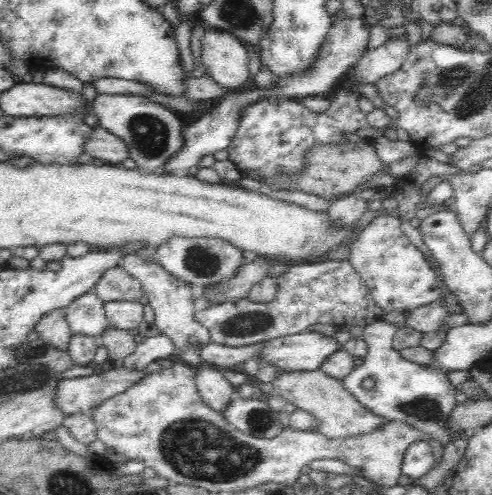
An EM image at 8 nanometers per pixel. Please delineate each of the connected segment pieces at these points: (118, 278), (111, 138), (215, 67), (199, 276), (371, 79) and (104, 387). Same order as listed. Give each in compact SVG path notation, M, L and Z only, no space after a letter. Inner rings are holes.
M114 266L104 272L94 288L95 293L104 302L144 301L142 283L125 271L122 266Z
M93 126L83 144L83 152L92 158L100 158L108 165L120 165L129 157L127 144L102 127Z
M210 30L200 40L202 64L207 75L222 88L240 90L252 82L248 71L251 47L229 32Z
M174 236L168 238L162 246L157 249L154 256L161 267L168 271L178 280L183 280L190 284L196 290L201 290L208 284L220 284L220 282L232 280L246 260L242 257L242 251L232 246L223 238L184 238L183 236Z
M407 38L387 40L383 46L363 54L351 70L351 78L357 84L376 84L384 76L401 68L410 53Z
M116 365L100 374L60 379L56 385L56 407L66 417L77 413L91 415L100 404L148 376L145 372Z

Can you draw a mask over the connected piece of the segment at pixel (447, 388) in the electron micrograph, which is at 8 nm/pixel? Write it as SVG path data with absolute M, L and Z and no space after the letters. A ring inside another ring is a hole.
M380 322L369 324L364 328L364 340L367 353L364 362L355 366L352 372L342 378L344 389L352 393L361 406L375 416L388 421L396 420L406 423L414 429L428 434L433 440L446 446L454 438L464 436L464 432L448 429L448 418L456 408L455 387L440 369L430 368L408 361L401 352L392 350L394 328L382 326Z

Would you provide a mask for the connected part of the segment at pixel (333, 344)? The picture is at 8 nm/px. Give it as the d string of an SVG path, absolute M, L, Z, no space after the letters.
M304 331L267 340L257 354L261 360L282 372L315 371L342 345L334 337Z

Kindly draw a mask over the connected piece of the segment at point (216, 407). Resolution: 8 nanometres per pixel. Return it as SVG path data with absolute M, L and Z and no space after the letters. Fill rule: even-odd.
M203 364L196 368L195 383L202 401L212 411L220 412L223 416L232 400L235 400L236 394L222 372L222 370Z

